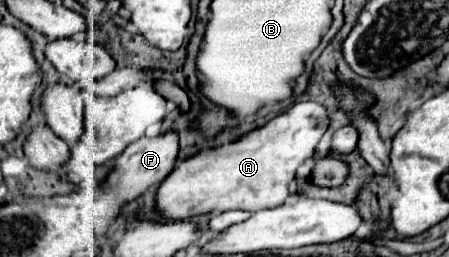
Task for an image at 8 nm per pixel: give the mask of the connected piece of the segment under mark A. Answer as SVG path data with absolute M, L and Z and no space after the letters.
M295 102L291 108L271 118L265 126L243 134L239 140L205 148L181 162L159 186L157 208L163 216L183 220L213 210L277 208L289 196L289 182L297 168L313 156L313 150L329 130L329 114L319 102Z

